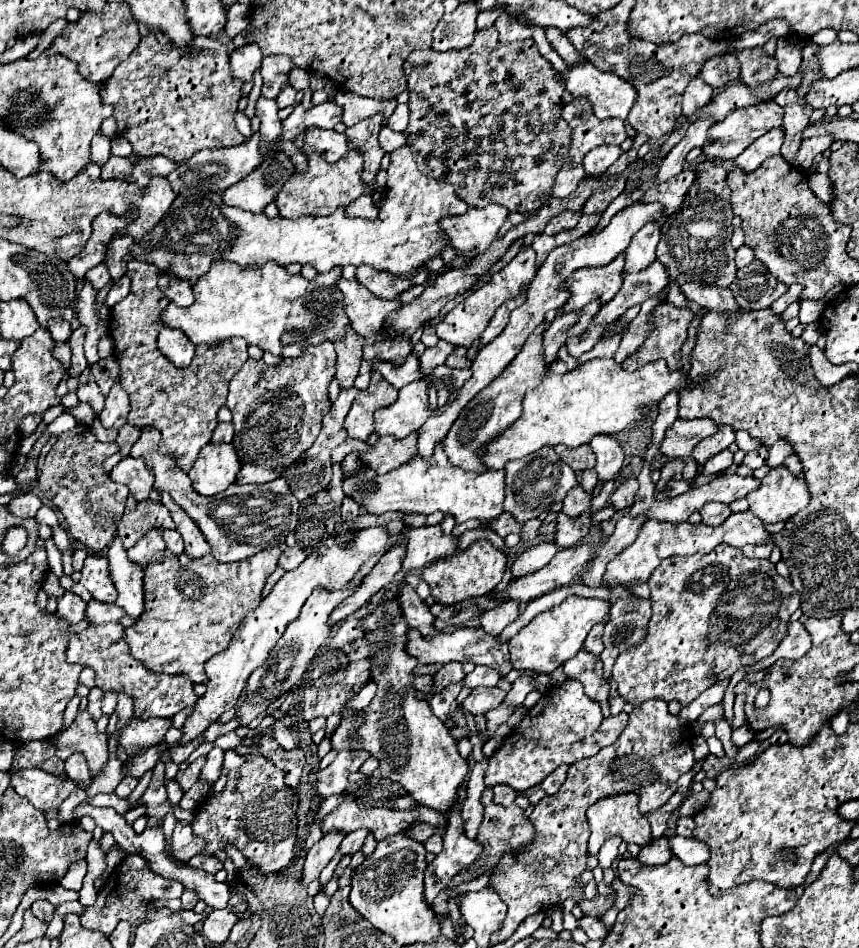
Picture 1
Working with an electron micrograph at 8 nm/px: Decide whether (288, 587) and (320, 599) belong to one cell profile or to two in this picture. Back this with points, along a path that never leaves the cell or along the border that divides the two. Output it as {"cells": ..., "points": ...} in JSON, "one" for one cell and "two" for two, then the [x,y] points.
{"cells":"two","points":[[286,629],[294,619],[298,618],[300,609],[305,605],[307,598],[316,587],[325,587],[327,590],[337,591],[344,588],[350,582]]}

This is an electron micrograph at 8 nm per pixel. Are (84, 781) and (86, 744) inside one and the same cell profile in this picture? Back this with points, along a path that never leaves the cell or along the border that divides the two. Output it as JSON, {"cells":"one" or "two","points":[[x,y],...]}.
{"cells":"two","points":[[64,761],[67,760],[67,758],[69,758],[69,756],[72,756],[73,754],[83,754],[85,760],[87,761],[88,769],[92,777]]}

